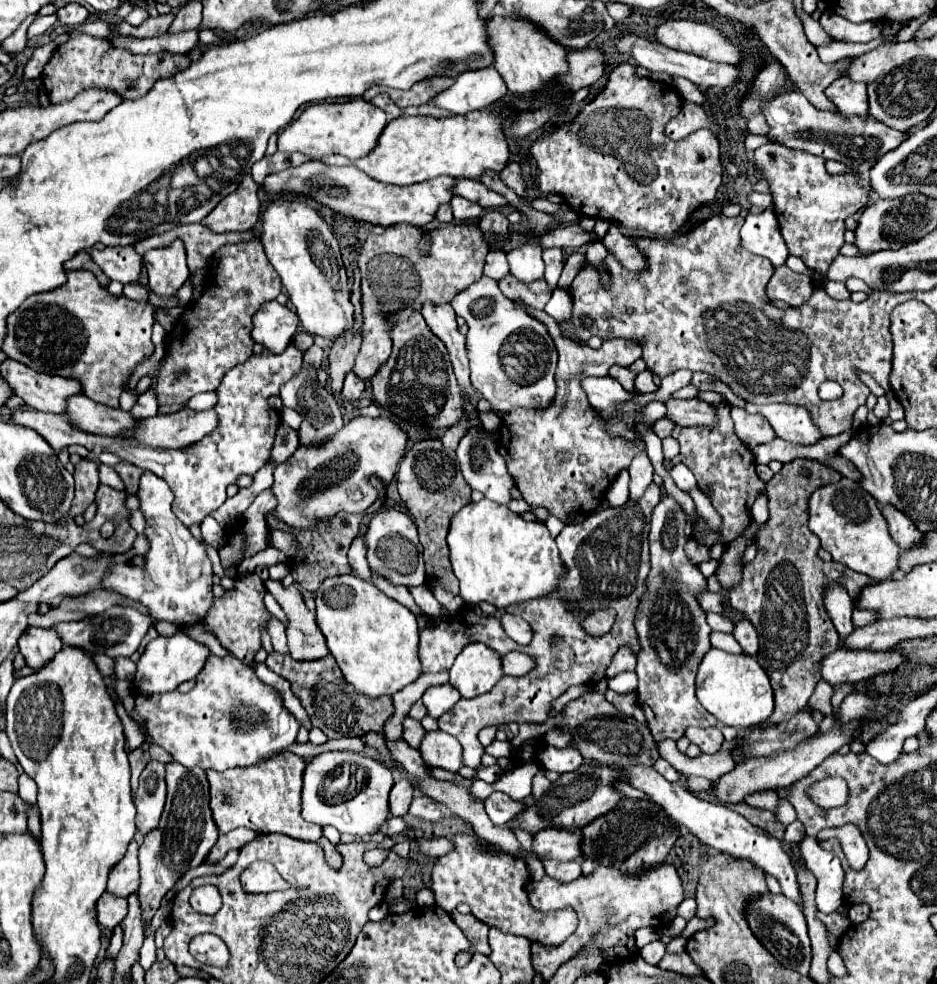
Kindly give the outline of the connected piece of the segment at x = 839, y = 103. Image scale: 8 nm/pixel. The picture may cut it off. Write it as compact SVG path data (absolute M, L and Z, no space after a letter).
M840 77L828 85L824 95L834 103L836 113L844 119L848 117L868 119L870 117L866 83L856 83L848 77Z

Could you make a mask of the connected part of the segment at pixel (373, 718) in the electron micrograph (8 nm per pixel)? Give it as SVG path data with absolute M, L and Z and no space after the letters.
M268 653L266 665L288 679L292 683L294 695L300 699L302 707L306 709L314 727L320 727L328 739L342 739L342 737L356 737L364 731L380 731L384 721L392 715L392 697L370 699L366 695L356 693L342 677L336 661L332 655L316 659L316 661L294 661L290 655L282 653Z

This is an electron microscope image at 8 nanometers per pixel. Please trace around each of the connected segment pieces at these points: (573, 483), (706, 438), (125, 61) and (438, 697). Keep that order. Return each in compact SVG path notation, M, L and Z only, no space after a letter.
M528 305L524 307L548 327L548 333L556 343L556 397L544 409L520 407L502 415L500 441L508 441L502 443L502 453L506 457L508 471L526 503L532 507L546 507L550 515L566 521L570 511L588 513L602 503L606 489L612 485L616 475L622 469L628 469L636 455L646 451L642 439L630 441L612 437L606 431L604 421L592 411L586 391L582 389L582 379L606 375L612 365L626 367L634 363L640 357L640 347L628 339L614 339L594 351L588 345L580 345L564 337L558 329L558 323L546 311L538 311Z
M716 405L720 411L720 423L716 427L678 427L672 435L680 443L680 455L684 457L684 463L694 471L694 475L700 475L700 487L712 491L712 505L722 515L724 525L720 532L709 531L705 521L696 512L697 525L693 527L693 535L697 532L704 534L704 545L712 547L714 543L732 539L740 527L746 527L750 523L750 507L758 495L758 491L764 491L764 481L756 475L756 463L752 451L742 445L742 441L734 433L734 421L730 419L730 407L728 405Z
M76 35L54 51L52 59L46 63L42 71L42 81L52 103L70 101L80 91L92 87L118 93L122 99L138 99L146 95L158 79L174 77L178 71L184 71L188 65L190 61L186 59L186 55L168 55L168 53L134 55L126 49L112 49L112 45L106 39Z
M434 685L434 687L428 687L422 695L422 701L424 701L424 707L428 709L428 713L432 717L442 717L446 711L450 711L456 701L460 699L460 693L450 685Z

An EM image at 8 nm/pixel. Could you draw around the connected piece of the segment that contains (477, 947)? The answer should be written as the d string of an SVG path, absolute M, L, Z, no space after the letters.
M452 911L450 915L462 927L464 935L470 939L472 951L490 955L490 947L488 947L488 929L490 927L486 923L480 923L480 919L476 919L472 913L470 915L462 915L458 911Z

